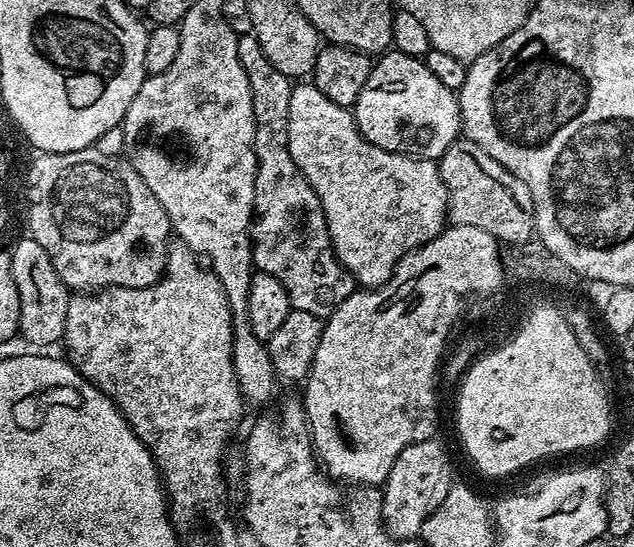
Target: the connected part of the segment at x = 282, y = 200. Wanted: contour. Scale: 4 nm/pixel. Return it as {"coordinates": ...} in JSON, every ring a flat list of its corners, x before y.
{"coordinates":[[243,33,238,36,237,50,239,63,243,63,243,71,247,71,247,83,251,87,251,107,255,119,253,150,257,160,257,174,255,175,253,224,249,227,254,266,262,273,275,275,275,279,283,283,283,291,287,291,292,308,328,319,337,310,339,303,343,303,355,292,355,282,352,275,339,263,333,246,329,243,329,232,319,195,315,195,311,183,307,183,307,179,301,174,301,168,295,163,295,159,291,159,289,120,294,82,287,75,283,75,283,71,278,71,271,64,271,59,267,59,267,55,263,55,263,47,259,47,259,39,255,39,252,33]]}

